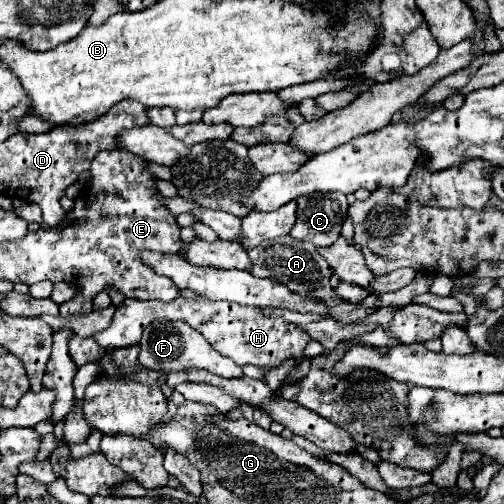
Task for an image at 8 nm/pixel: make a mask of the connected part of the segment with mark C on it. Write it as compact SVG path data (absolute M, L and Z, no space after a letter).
M315 192L297 200L297 222L291 236L313 242L317 248L331 246L347 218L347 198L341 192Z

